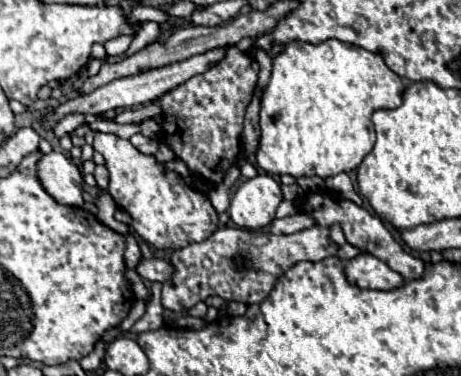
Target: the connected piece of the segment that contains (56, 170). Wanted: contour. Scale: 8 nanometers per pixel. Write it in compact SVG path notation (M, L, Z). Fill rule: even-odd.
M62 152L42 154L36 166L42 188L64 206L82 206L82 174Z

